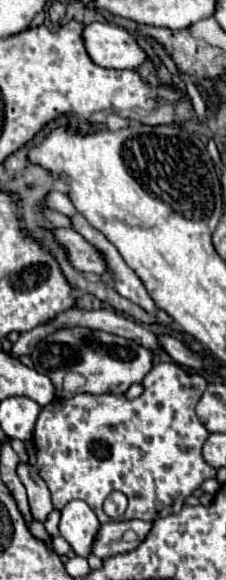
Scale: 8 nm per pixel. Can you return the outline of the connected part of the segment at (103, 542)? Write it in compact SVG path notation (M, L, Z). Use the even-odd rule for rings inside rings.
M119 520L119 522L103 524L93 546L93 554L99 558L109 558L109 556L119 556L121 552L133 552L133 548L137 548L137 544L145 540L149 528L153 528L153 522L145 522L145 520ZM127 530L137 532L139 540L123 542L123 534Z

